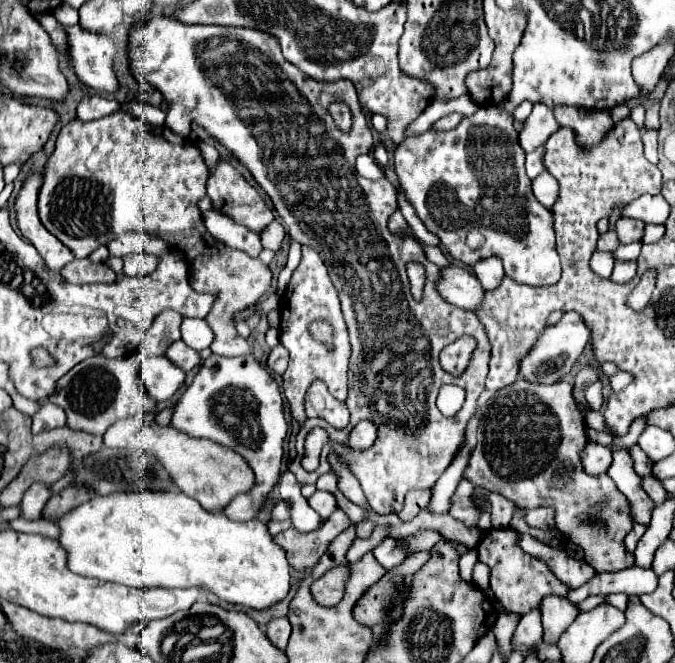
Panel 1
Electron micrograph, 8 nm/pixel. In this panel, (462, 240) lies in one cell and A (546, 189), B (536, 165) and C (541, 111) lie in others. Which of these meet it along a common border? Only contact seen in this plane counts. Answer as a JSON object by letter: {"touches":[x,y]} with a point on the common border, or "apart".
{"A":{"touches":[536,198]},"B":{"touches":[525,167]},"C":{"touches":[520,144]}}

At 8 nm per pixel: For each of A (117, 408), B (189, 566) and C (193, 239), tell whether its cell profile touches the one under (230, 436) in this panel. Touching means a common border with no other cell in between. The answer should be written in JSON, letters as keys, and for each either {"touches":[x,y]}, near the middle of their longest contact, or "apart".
{"A":"apart","B":{"touches":[237,520]},"C":{"touches":[231,356]}}

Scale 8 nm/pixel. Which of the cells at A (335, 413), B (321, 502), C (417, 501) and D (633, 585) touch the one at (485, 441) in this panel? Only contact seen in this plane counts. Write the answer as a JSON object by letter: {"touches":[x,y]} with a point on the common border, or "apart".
{"A":"apart","B":"apart","C":"apart","D":{"touches":[615,571]}}

